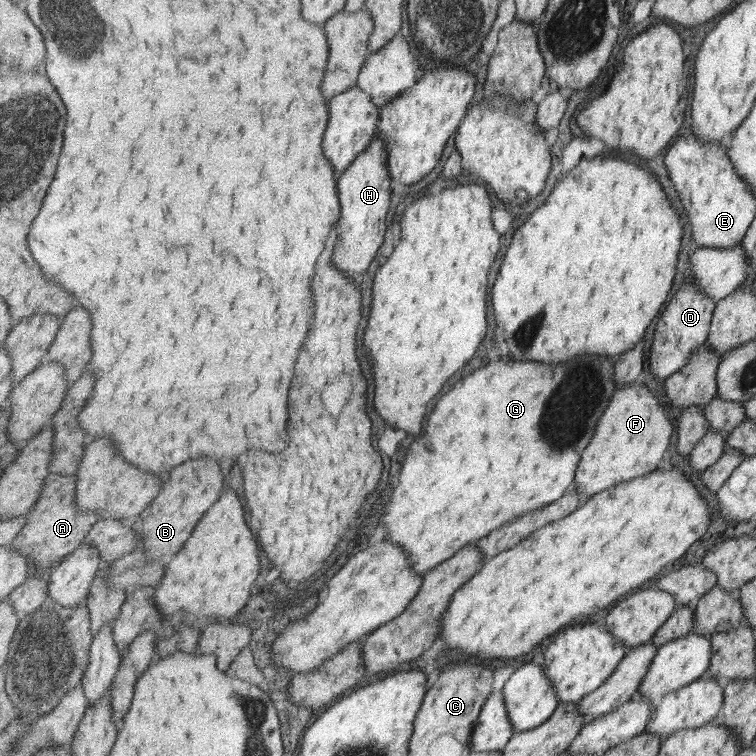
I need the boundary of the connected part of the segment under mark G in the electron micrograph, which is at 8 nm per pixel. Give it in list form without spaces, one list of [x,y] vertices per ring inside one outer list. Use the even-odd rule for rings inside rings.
[[[579,356],[579,358],[573,358],[571,362],[561,364],[561,366],[547,366],[547,364],[537,364],[537,362],[515,362],[515,360],[495,362],[495,364],[489,364],[485,368],[479,368],[477,372],[467,376],[463,382],[459,382],[449,394],[445,394],[439,400],[433,414],[429,416],[425,436],[421,436],[411,446],[411,452],[409,452],[409,456],[407,456],[407,460],[403,464],[403,470],[401,470],[399,486],[391,492],[393,500],[389,500],[385,510],[383,510],[381,526],[386,530],[385,539],[402,546],[410,554],[412,568],[419,574],[426,574],[446,560],[453,558],[459,550],[465,548],[468,544],[481,541],[483,537],[498,528],[502,528],[504,524],[511,522],[514,518],[519,518],[528,512],[534,512],[534,510],[539,510],[558,501],[570,486],[575,484],[582,454],[596,433],[597,424],[595,422],[603,416],[605,408],[610,405],[611,396],[615,394],[613,370],[615,370],[615,362],[611,358],[605,358],[605,356]]]

